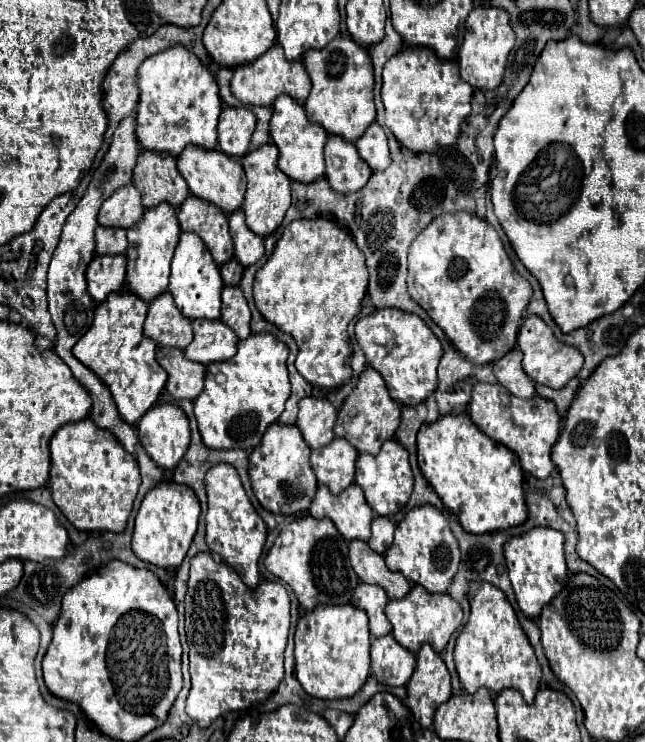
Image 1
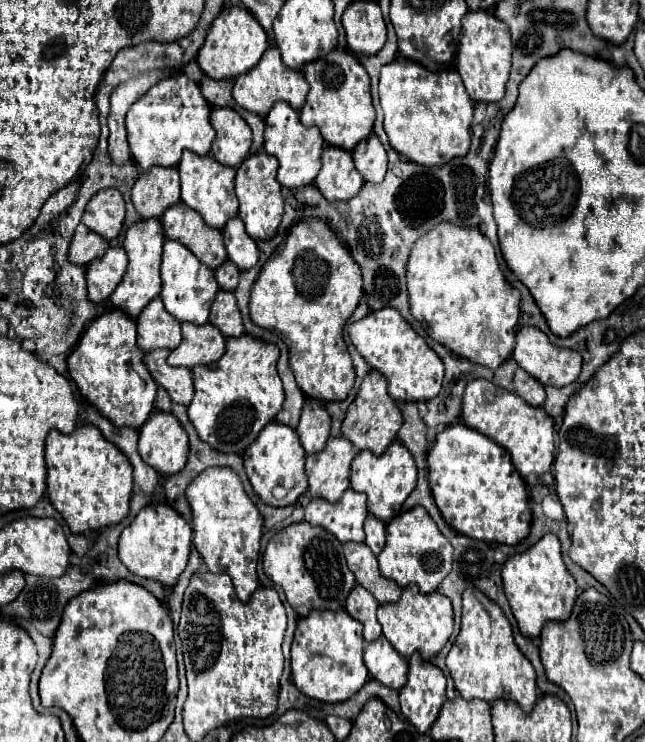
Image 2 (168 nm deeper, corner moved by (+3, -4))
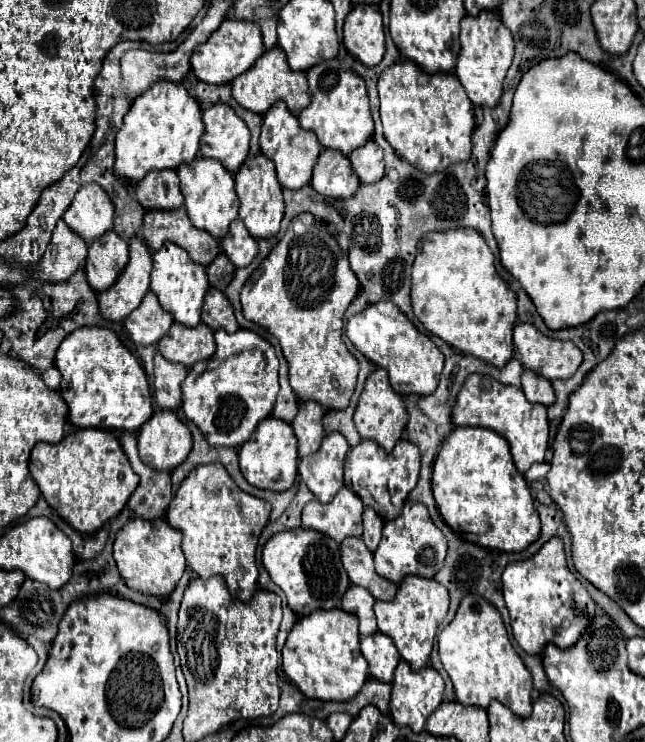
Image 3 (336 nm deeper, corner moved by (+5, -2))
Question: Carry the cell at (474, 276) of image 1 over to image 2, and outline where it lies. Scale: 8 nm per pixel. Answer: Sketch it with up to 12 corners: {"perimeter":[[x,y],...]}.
{"perimeter":[[441,222],[407,262],[413,318],[487,368],[511,356],[521,294],[491,240]]}

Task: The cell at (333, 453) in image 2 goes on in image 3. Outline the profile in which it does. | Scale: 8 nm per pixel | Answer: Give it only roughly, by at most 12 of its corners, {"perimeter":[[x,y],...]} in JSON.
{"perimeter":[[339,432],[301,458],[299,476],[321,502],[343,488],[349,452]]}

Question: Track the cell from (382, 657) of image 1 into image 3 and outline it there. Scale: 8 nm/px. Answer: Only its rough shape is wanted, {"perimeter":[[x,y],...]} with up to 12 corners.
{"perimeter":[[381,632],[361,638],[373,678],[391,682],[399,664],[393,640]]}

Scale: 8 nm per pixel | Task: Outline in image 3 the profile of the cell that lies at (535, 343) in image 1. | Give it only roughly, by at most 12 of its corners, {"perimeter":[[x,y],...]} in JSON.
{"perimeter":[[517,324],[513,342],[523,368],[547,380],[571,378],[579,348],[533,324]]}

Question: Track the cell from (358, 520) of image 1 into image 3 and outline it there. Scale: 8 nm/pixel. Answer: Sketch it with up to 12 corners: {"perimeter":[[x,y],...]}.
{"perimeter":[[345,486],[311,500],[301,526],[335,542],[363,534],[361,498]]}

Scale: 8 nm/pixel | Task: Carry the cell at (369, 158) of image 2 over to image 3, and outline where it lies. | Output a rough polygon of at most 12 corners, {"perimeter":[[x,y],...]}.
{"perimeter":[[369,140],[349,156],[361,184],[385,174],[383,150]]}

